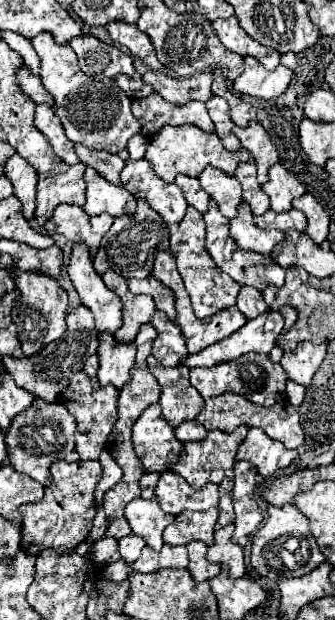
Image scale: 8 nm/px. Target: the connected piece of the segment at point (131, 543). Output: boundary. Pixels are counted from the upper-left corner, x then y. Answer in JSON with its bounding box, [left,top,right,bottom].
[118,534,146,564]

